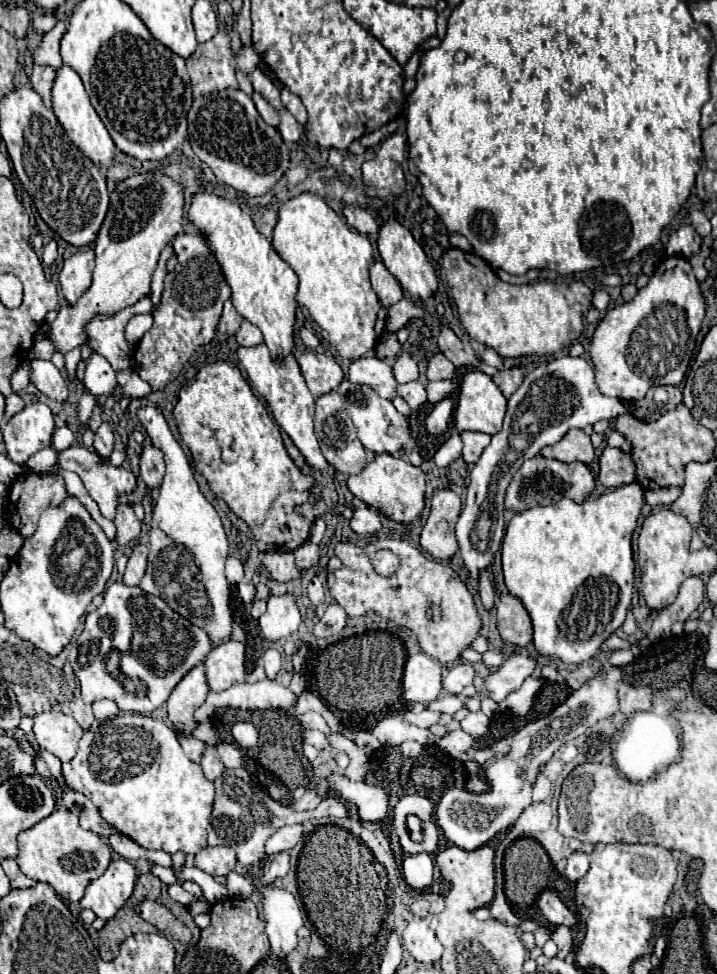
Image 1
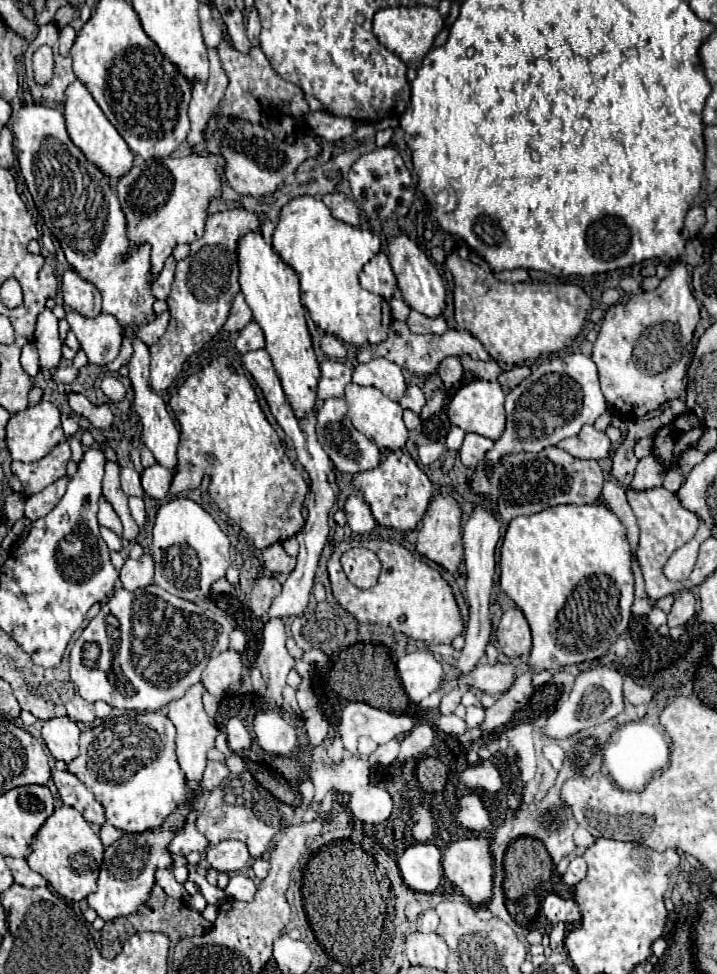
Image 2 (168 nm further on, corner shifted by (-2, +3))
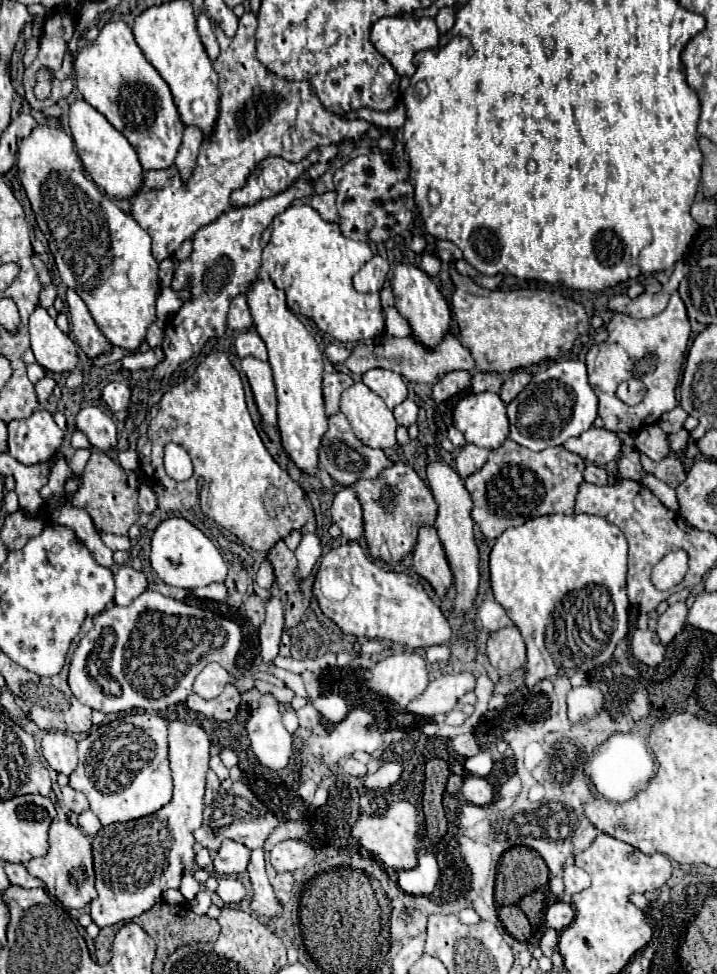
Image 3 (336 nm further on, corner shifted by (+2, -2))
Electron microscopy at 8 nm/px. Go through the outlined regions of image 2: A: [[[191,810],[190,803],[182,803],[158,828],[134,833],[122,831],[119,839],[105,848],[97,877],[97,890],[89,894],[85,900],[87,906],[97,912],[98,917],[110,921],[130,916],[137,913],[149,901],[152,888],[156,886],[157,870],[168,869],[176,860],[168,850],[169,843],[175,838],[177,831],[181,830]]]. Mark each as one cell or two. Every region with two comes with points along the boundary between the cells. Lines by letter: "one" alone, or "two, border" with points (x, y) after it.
A: one

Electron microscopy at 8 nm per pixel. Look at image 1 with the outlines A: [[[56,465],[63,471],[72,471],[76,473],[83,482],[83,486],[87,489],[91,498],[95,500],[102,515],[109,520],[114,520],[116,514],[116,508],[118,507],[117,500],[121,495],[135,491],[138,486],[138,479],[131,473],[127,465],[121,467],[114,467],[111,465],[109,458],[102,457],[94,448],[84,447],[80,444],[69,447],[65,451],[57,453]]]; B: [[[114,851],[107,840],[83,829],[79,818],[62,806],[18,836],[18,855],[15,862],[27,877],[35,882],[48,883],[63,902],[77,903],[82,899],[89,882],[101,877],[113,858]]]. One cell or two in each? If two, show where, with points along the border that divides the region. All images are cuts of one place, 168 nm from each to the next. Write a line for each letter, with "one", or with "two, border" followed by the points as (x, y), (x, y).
A: one
B: one

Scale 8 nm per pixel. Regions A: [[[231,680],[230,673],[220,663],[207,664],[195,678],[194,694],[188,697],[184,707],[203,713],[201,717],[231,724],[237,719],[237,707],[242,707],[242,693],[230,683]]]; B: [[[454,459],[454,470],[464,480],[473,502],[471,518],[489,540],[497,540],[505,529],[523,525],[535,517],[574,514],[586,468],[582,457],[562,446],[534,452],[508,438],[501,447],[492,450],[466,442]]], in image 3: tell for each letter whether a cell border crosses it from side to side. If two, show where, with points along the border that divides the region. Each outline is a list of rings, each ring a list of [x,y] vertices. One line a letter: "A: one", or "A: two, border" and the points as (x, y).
A: two, border (230, 683), (215, 698), (205, 699), (196, 693), (194, 694)
B: two, border (490, 450), (483, 464), (464, 480)

